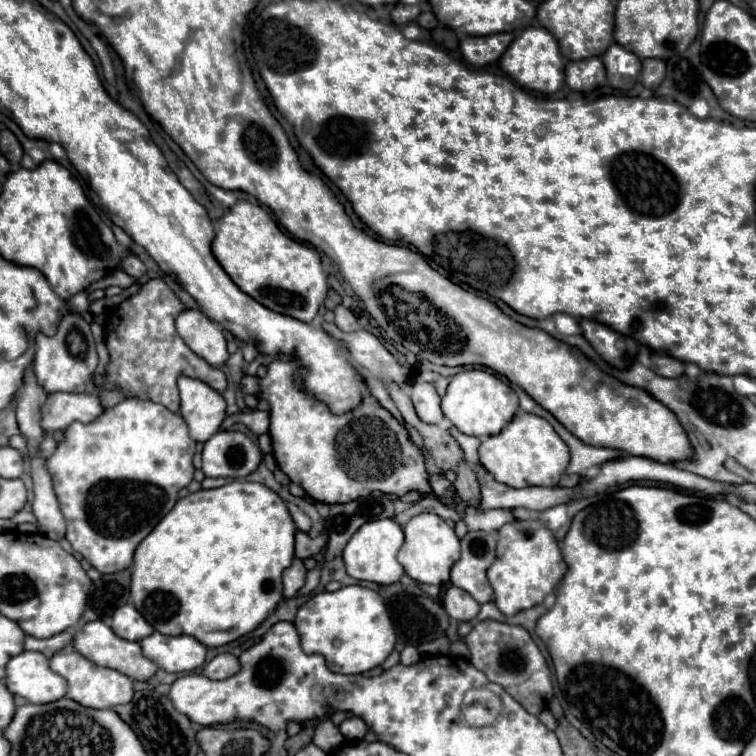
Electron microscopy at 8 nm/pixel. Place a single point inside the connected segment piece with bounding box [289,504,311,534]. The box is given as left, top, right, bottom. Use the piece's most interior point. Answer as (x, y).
(301, 519)

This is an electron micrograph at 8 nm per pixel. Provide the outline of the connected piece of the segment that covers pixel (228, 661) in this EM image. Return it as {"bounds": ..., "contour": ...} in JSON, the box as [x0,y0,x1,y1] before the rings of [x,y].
{"bounds":[203,654,239,680],"contour":[[[219,654],[203,668],[203,676],[209,680],[223,680],[233,676],[237,670],[239,670],[239,662],[235,656]]]}

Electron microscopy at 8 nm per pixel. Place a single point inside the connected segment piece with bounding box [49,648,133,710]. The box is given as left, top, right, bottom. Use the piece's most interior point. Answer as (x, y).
(93, 686)

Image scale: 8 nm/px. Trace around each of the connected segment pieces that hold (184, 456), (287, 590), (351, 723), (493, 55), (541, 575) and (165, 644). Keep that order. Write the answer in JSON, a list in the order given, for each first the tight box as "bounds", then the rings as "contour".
[{"bounds":[47,398,195,574],"contour":[[[129,398],[117,406],[105,408],[105,412],[89,424],[73,422],[65,430],[65,440],[47,460],[47,470],[53,478],[55,494],[67,520],[67,540],[73,550],[101,574],[127,570],[133,564],[135,548],[149,530],[153,530],[169,510],[173,510],[179,490],[193,480],[193,454],[195,440],[191,440],[185,420],[149,400]]]},{"bounds":[283,558,307,598],"contour":[[[295,558],[293,564],[283,572],[283,596],[295,598],[305,584],[305,576],[307,576],[307,570],[305,570],[303,562],[299,558]]]},{"bounds":[339,716,367,742],"contour":[[[357,716],[343,720],[343,724],[339,726],[339,730],[341,730],[341,734],[343,734],[347,740],[353,740],[353,742],[355,742],[355,740],[363,740],[365,734],[367,734],[365,722],[363,722],[361,718],[357,718]]]},{"bounds":[461,34,513,66],"contour":[[[491,34],[491,36],[467,36],[461,40],[463,58],[473,66],[487,66],[501,58],[513,34]]]},{"bounds":[487,520,567,616],"contour":[[[521,520],[515,524],[505,524],[499,530],[497,560],[487,570],[489,584],[495,592],[495,606],[505,616],[515,616],[521,610],[533,608],[551,594],[557,582],[563,578],[567,564],[559,552],[553,532],[541,520]]]},{"bounds":[141,632,207,674],"contour":[[[153,632],[141,640],[143,654],[153,660],[159,668],[175,674],[191,672],[205,664],[207,648],[193,636],[163,636]]]}]

